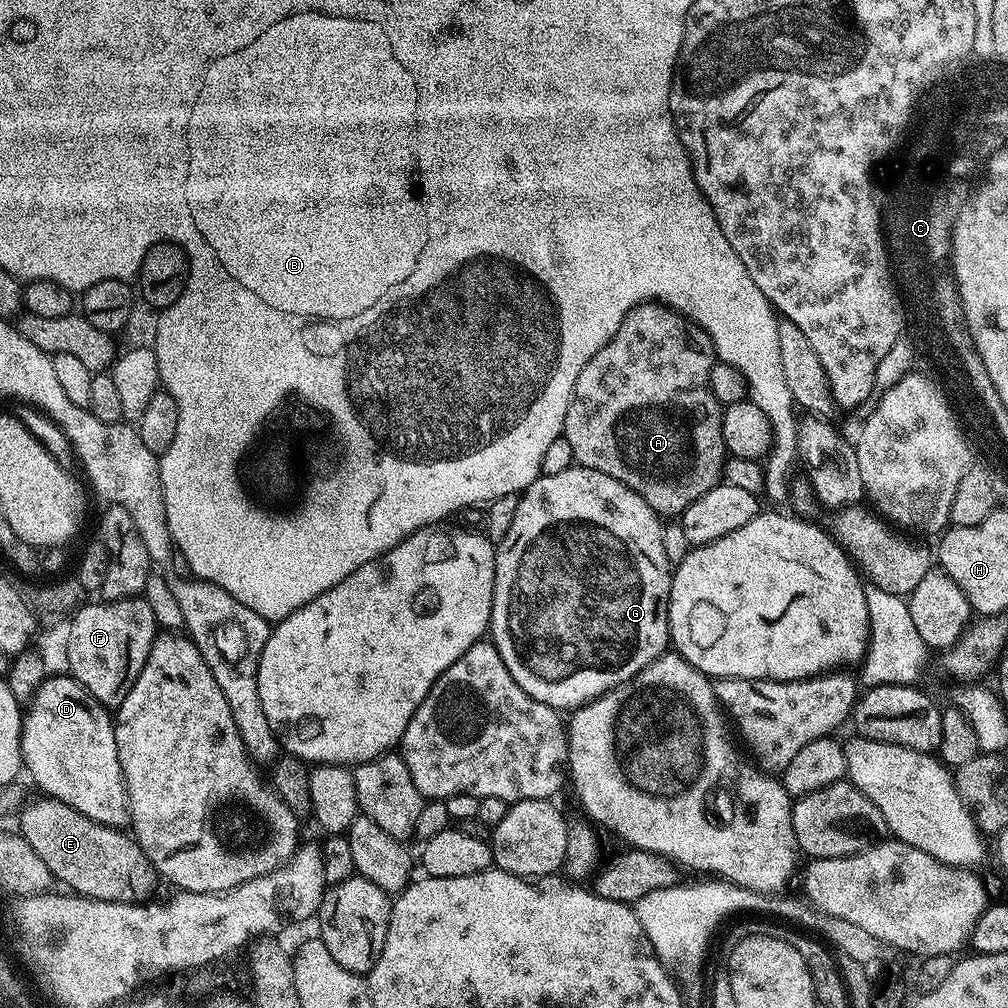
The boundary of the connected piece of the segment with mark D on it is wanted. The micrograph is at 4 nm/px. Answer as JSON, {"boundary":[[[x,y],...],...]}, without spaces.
{"boundary":[[[71,674],[63,675],[49,675],[27,701],[20,726],[23,767],[45,797],[74,806],[94,822],[123,829],[130,820],[128,791],[118,762],[113,717]]]}

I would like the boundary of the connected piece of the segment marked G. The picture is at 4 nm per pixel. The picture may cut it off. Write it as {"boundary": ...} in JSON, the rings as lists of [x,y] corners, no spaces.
{"boundary":[[[579,466],[562,470],[562,474],[542,474],[529,488],[519,493],[519,498],[518,510],[514,514],[514,522],[510,522],[510,530],[506,530],[506,538],[495,545],[490,640],[495,644],[498,654],[502,654],[502,662],[506,662],[506,670],[510,670],[514,682],[518,682],[518,686],[522,686],[530,698],[557,710],[575,710],[637,676],[648,664],[653,664],[659,656],[665,655],[669,647],[668,599],[674,566],[667,560],[663,546],[665,525],[658,513],[638,493],[630,490],[630,486],[618,478],[610,478],[610,474]]]}

